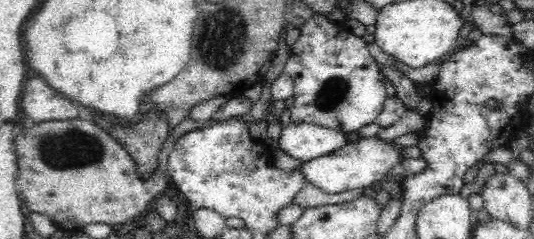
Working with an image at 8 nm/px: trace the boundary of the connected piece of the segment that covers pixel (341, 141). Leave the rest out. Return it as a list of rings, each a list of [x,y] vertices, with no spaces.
[[[293,124],[282,129],[277,147],[299,161],[309,161],[333,153],[338,147],[347,144],[345,133],[313,124]]]

